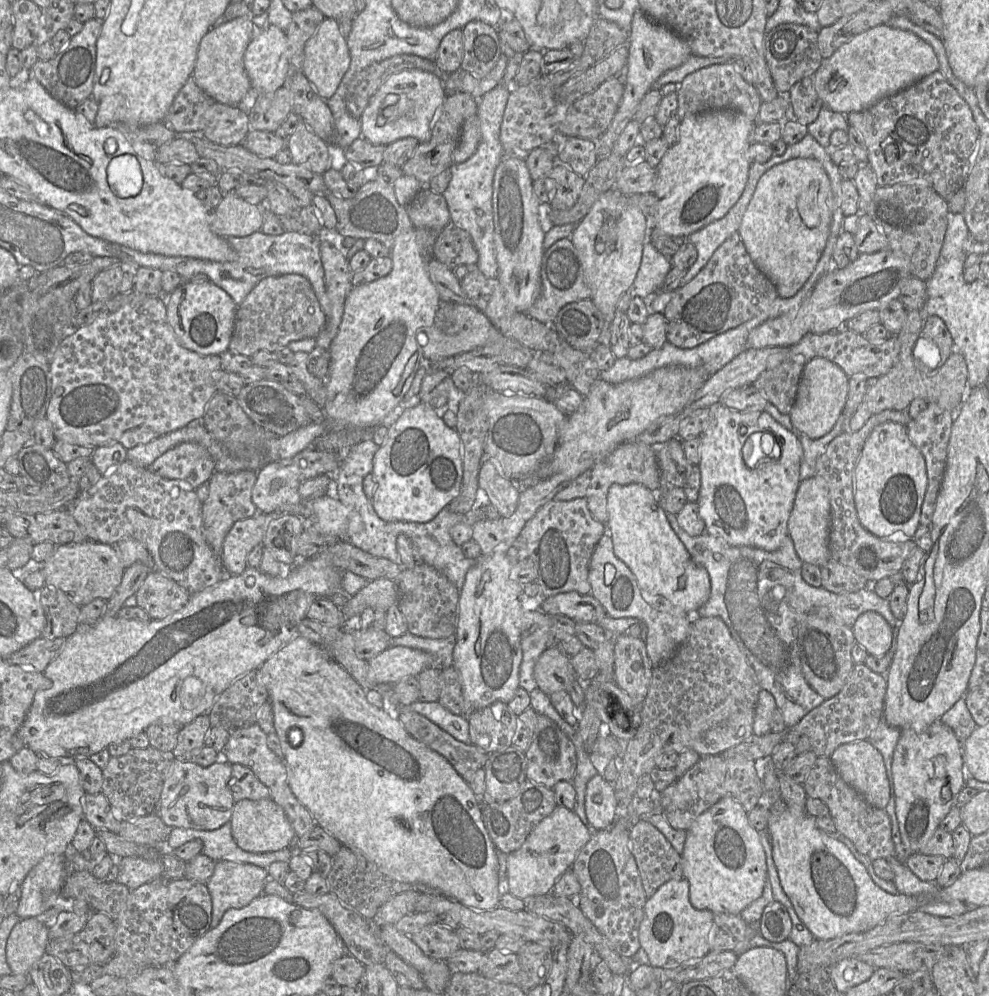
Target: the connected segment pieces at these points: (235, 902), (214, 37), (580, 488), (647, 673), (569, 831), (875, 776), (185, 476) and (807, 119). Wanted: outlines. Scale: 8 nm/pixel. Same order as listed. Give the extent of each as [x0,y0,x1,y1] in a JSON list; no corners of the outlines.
[[166,821,293,929],[193,16,258,109],[553,441,661,524],[614,633,653,706],[507,806,598,899],[830,741,889,809],[148,442,215,489],[789,74,823,126]]

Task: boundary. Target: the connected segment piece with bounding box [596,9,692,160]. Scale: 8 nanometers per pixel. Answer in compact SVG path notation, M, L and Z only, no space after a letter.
M638 9L632 19L628 35L628 58L624 72L624 91L618 110L605 131L597 140L596 154L599 160L604 159L612 151L613 145L627 123L633 119L641 100L652 88L654 82L668 70L680 66L692 55L686 42L668 27L656 23Z

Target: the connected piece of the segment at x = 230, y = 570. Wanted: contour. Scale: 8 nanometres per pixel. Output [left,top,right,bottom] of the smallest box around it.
[221,515,268,576]

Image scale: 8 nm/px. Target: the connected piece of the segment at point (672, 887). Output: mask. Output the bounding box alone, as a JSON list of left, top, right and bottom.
[639,879,714,968]

